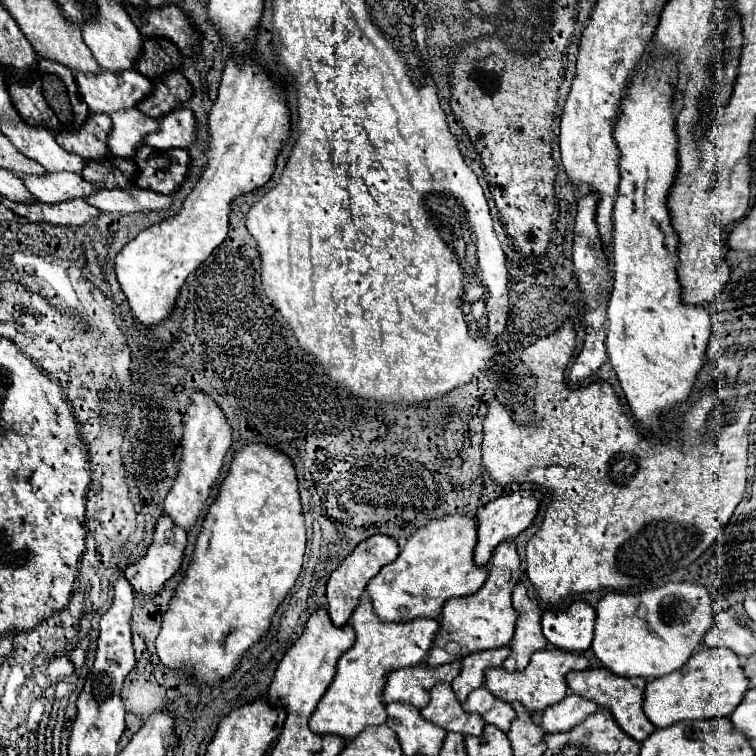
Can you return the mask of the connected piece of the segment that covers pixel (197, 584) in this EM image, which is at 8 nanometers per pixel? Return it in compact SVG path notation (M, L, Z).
M262 443L244 445L234 453L218 497L208 507L194 543L192 561L162 617L162 629L156 637L160 661L166 667L190 669L200 683L220 683L224 677L230 677L244 653L268 631L278 605L294 587L302 569L304 547L306 527L292 459Z

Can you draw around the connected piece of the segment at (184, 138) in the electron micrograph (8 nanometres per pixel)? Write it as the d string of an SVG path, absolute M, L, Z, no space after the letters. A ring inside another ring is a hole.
M180 107L158 119L160 131L146 137L146 143L158 149L188 149L196 141L196 117L192 111Z

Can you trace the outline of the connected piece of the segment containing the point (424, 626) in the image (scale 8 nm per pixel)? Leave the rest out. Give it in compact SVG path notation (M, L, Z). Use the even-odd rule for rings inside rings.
M362 597L356 605L350 625L356 631L356 643L340 657L336 677L310 717L310 729L316 733L338 733L346 741L352 741L368 725L386 723L388 715L386 705L382 705L382 689L388 675L394 669L424 661L438 631L438 621L430 617L418 617L408 623L384 623L374 613L368 597Z

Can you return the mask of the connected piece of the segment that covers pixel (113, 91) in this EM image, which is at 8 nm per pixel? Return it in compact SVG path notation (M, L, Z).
M100 71L98 75L76 73L78 89L92 113L114 113L122 109L132 109L136 103L150 93L152 81L140 75L138 71L108 73Z

